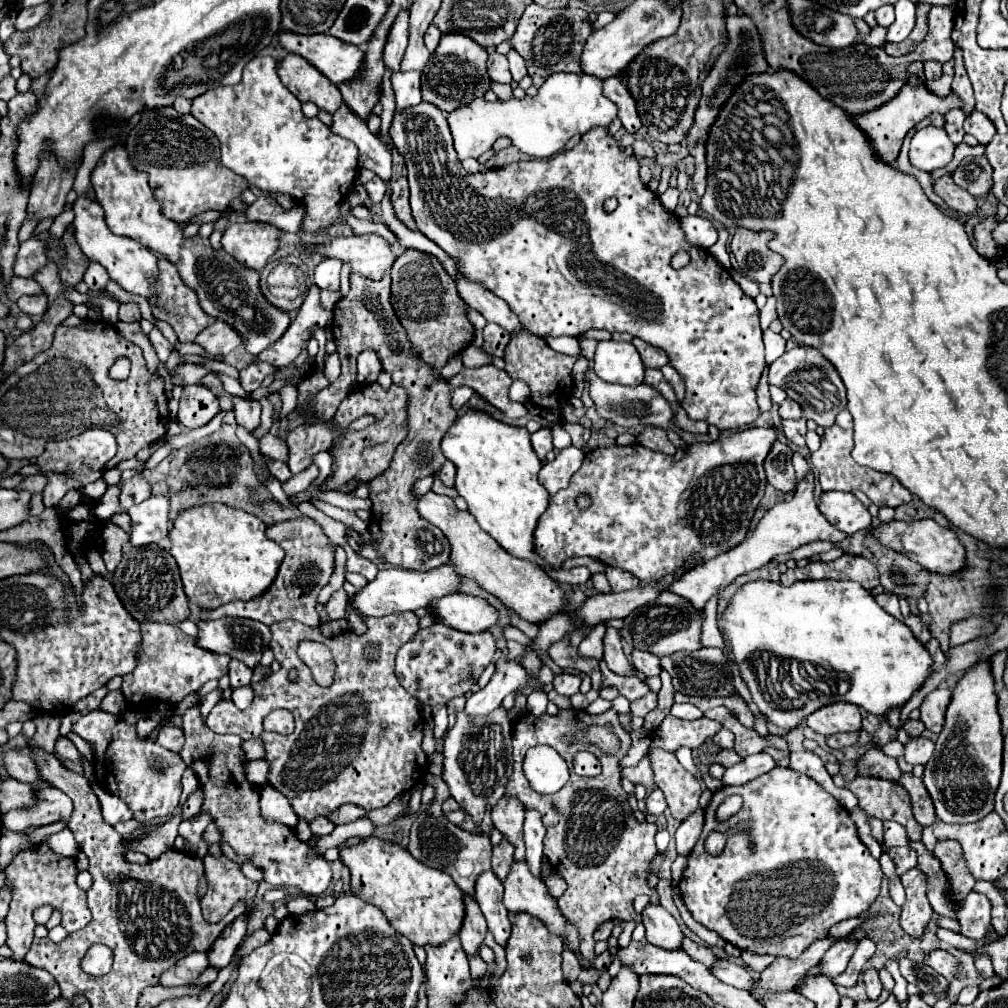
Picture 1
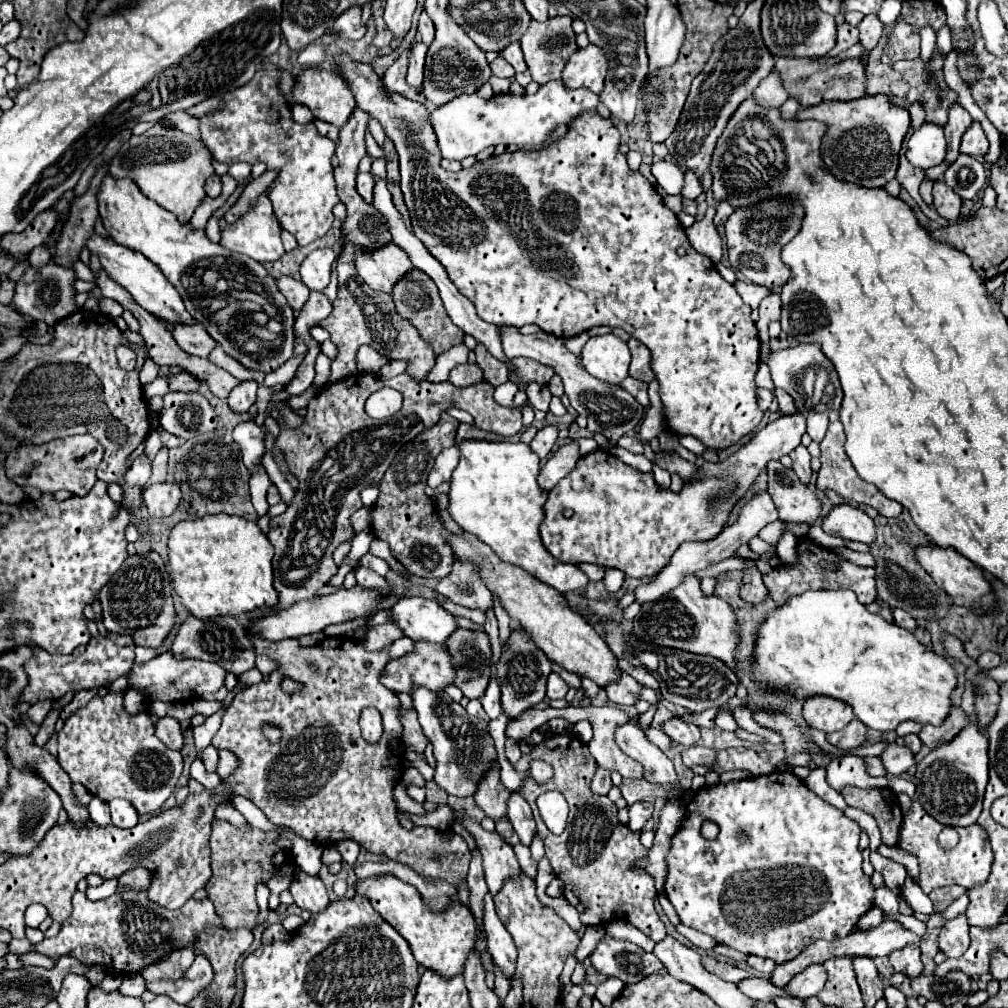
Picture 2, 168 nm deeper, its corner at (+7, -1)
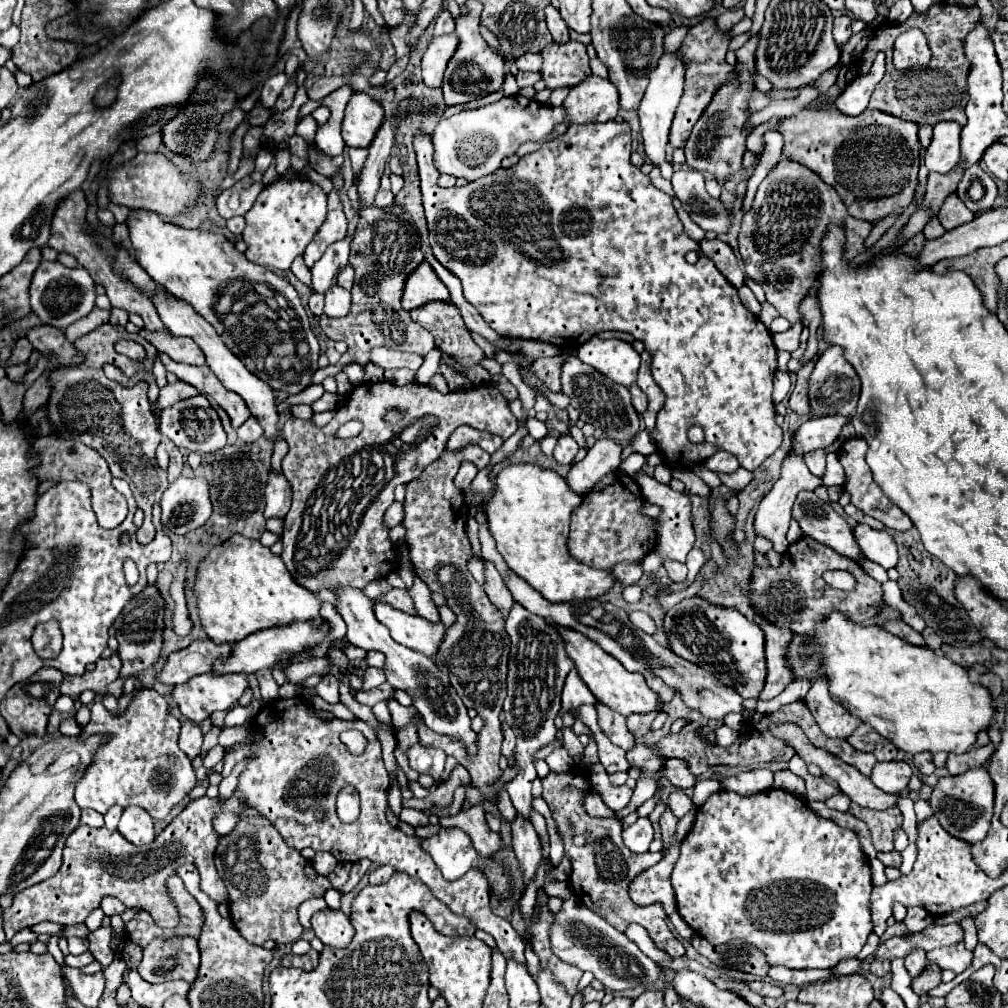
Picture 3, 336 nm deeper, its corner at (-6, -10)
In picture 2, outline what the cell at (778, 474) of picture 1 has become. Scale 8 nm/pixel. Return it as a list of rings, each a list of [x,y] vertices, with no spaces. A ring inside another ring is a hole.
[[[780,461],[766,465],[768,493],[780,513],[780,519],[794,523],[812,523],[820,515],[820,499],[810,487],[802,485],[796,473]]]

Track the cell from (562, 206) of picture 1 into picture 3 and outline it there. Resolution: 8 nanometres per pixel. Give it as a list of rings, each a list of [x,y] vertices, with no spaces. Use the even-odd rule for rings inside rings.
[[[609,120],[605,124],[587,124],[587,126],[569,126],[563,136],[557,136],[549,142],[545,142],[537,152],[527,154],[515,164],[513,168],[497,170],[495,174],[489,174],[487,178],[479,178],[475,182],[469,182],[467,186],[453,186],[453,188],[439,188],[437,178],[439,172],[433,166],[433,146],[427,136],[415,138],[415,152],[419,162],[419,178],[421,178],[421,192],[423,192],[423,206],[425,216],[429,224],[429,242],[433,248],[435,258],[453,272],[463,286],[463,296],[469,304],[473,304],[483,320],[505,338],[523,338],[523,340],[541,340],[563,348],[579,348],[583,342],[587,342],[591,336],[595,336],[601,330],[619,330],[629,332],[635,340],[641,340],[647,348],[647,352],[653,356],[651,372],[653,380],[661,386],[665,392],[663,408],[657,414],[657,424],[651,432],[651,440],[657,446],[657,452],[663,454],[663,464],[675,470],[691,470],[693,466],[703,464],[709,456],[713,456],[717,450],[725,450],[733,454],[739,464],[747,470],[755,470],[763,464],[765,458],[769,458],[783,442],[783,430],[775,422],[775,406],[771,400],[773,392],[773,376],[777,372],[777,350],[771,338],[771,332],[765,328],[765,324],[755,318],[739,300],[737,288],[731,286],[723,274],[715,268],[715,264],[699,252],[697,264],[687,264],[685,254],[689,250],[699,250],[699,244],[691,240],[677,218],[677,210],[671,204],[671,196],[657,190],[649,176],[645,176],[637,166],[631,164],[631,128],[627,122],[615,122]],[[697,424],[705,430],[705,444],[691,444],[687,438],[687,430]]]

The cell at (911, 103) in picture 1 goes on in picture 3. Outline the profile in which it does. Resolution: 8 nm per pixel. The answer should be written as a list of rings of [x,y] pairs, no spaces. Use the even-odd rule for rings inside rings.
[[[805,108],[799,114],[779,120],[779,126],[773,128],[783,136],[783,156],[791,158],[815,174],[819,174],[829,186],[837,190],[843,198],[849,214],[859,220],[867,220],[871,224],[887,218],[901,216],[903,210],[911,204],[917,188],[917,170],[919,170],[919,138],[917,124],[899,120],[891,114],[879,110],[865,110],[859,116],[847,116],[839,110],[811,110]]]

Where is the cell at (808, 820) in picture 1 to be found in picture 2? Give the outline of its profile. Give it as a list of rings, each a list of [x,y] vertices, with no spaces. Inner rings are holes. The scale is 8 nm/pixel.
[[[774,771],[736,783],[702,787],[688,803],[682,825],[672,837],[664,889],[684,925],[746,955],[770,957],[776,963],[786,963],[794,959],[808,941],[836,941],[846,937],[860,915],[874,905],[876,889],[862,871],[858,839],[860,825],[810,791],[804,781],[790,771]],[[706,819],[720,827],[714,841],[700,835],[700,825]],[[738,831],[746,831],[750,841],[742,843],[736,837]]]

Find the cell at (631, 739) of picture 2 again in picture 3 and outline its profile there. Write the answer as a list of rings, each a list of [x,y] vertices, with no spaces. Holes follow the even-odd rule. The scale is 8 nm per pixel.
[[[597,702],[595,704],[597,708],[597,722],[599,722],[599,728],[601,732],[619,748],[623,750],[631,750],[635,746],[635,738],[633,734],[627,730],[625,726],[625,718],[617,712],[613,712],[609,706]]]

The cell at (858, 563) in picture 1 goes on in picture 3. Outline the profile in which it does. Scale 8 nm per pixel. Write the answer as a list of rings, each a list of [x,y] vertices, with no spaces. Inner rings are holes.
[[[801,536],[795,544],[791,544],[783,552],[779,568],[771,566],[751,568],[751,578],[747,582],[747,596],[751,608],[771,624],[785,626],[801,638],[813,638],[817,624],[823,622],[831,612],[841,612],[853,622],[859,622],[863,626],[875,624],[877,604],[883,600],[883,590],[881,582],[875,582],[867,572],[863,572],[861,566],[855,566],[855,562],[847,562],[847,558],[839,558],[839,554],[827,550],[827,546],[819,546],[819,542],[815,542],[813,538]],[[839,568],[847,568],[847,572],[851,572],[853,578],[857,580],[857,586],[853,590],[849,592],[833,590],[823,580],[825,570],[839,570]]]

